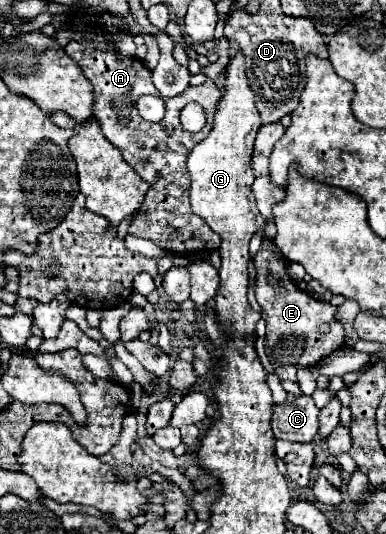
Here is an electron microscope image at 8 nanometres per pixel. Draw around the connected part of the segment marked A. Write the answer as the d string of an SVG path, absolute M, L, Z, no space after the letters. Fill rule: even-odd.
M68 43L64 47L68 57L76 61L76 65L84 71L84 77L92 83L94 105L92 115L98 121L102 133L110 143L114 143L128 165L150 185L142 209L134 215L134 221L128 229L130 235L150 239L168 251L178 255L194 255L204 251L214 251L220 245L220 237L206 225L204 219L192 213L188 195L190 195L190 175L186 171L186 159L190 151L200 143L210 131L216 113L216 105L220 101L222 91L216 83L207 79L200 87L188 87L184 93L164 99L166 101L166 117L158 123L148 123L138 115L136 101L142 95L158 95L152 85L152 73L144 67L144 63L136 57L124 57L118 51L98 51L92 43ZM190 103L202 103L206 113L206 124L200 133L188 133L180 125L180 111Z

